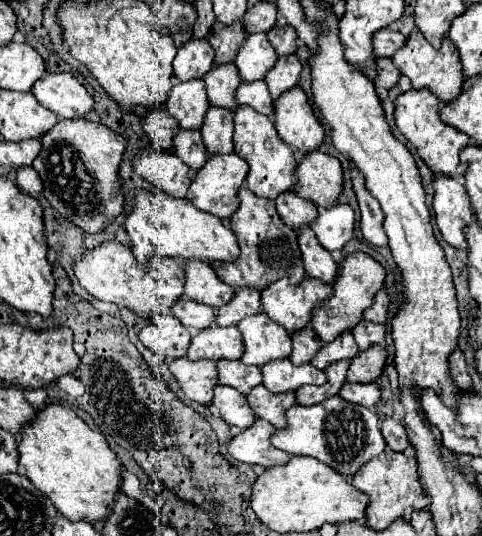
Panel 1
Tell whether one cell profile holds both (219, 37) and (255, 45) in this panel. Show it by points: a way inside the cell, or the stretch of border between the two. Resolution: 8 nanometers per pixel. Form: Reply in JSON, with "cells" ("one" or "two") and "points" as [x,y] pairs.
{"cells":"two","points":[[235,63],[240,48],[242,47],[243,43],[247,40],[247,35]]}

